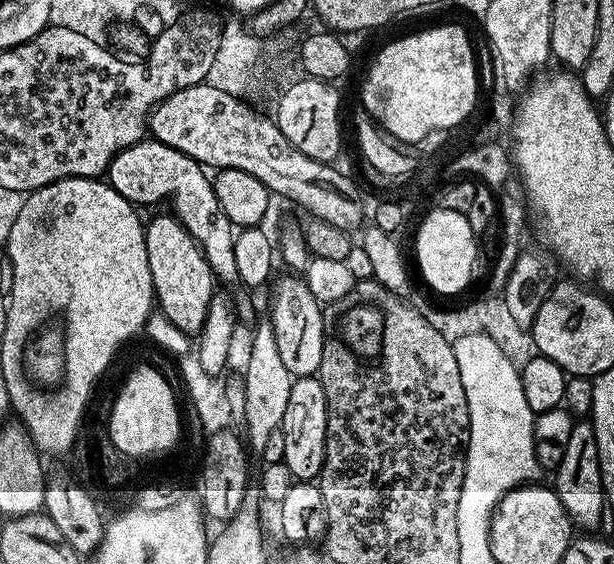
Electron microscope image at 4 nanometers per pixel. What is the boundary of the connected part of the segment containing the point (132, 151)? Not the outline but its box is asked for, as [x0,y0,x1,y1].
[105,138,237,281]

